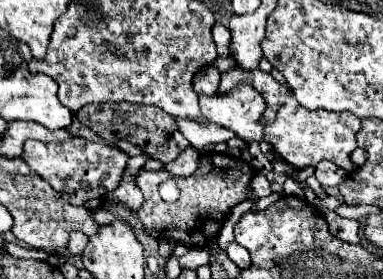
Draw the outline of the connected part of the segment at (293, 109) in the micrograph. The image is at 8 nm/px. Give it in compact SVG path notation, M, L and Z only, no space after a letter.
M259 68L255 70L229 70L221 76L221 84L219 84L219 92L223 90L231 90L233 84L245 82L249 80L267 100L267 110L261 118L263 128L263 140L273 148L273 152L279 154L281 160L305 168L305 166L315 166L321 160L329 160L341 168L345 168L347 172L353 172L357 166L351 164L349 154L357 148L355 142L355 134L361 128L361 120L353 114L345 114L345 112L327 112L327 110L315 110L309 112L305 110L293 90L287 84L279 84L271 74L261 72Z

